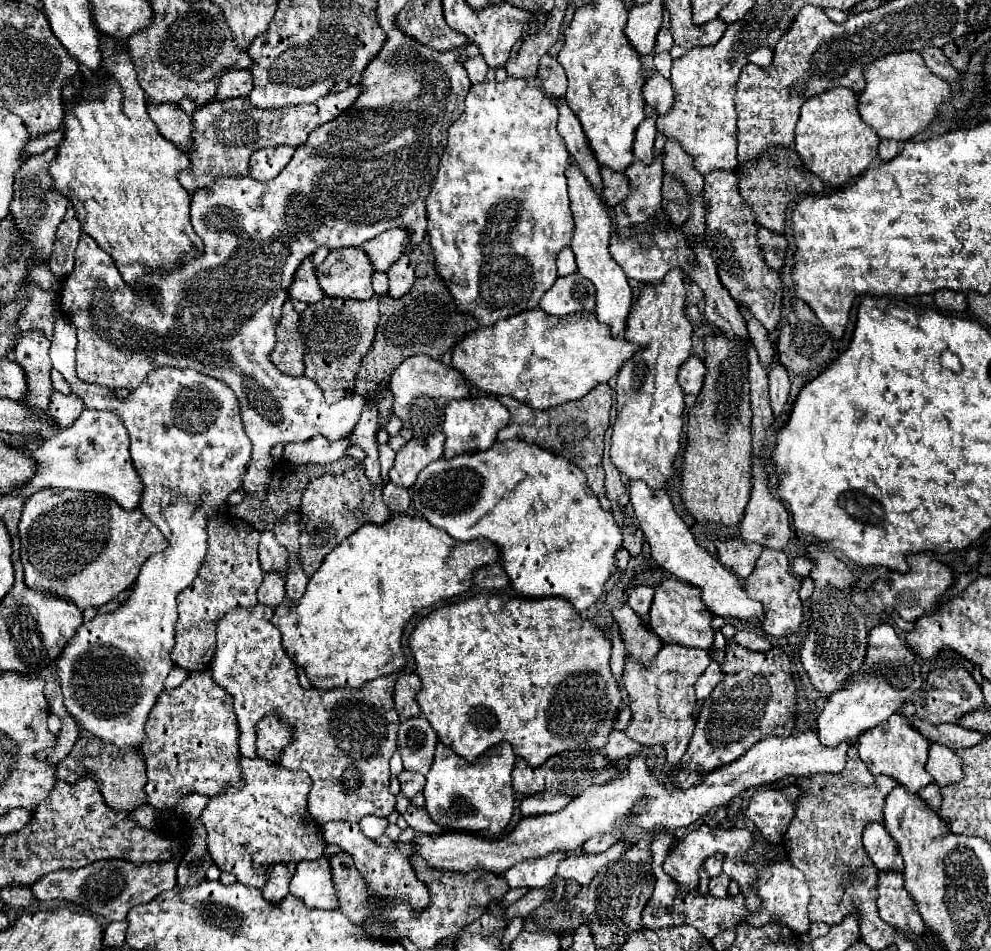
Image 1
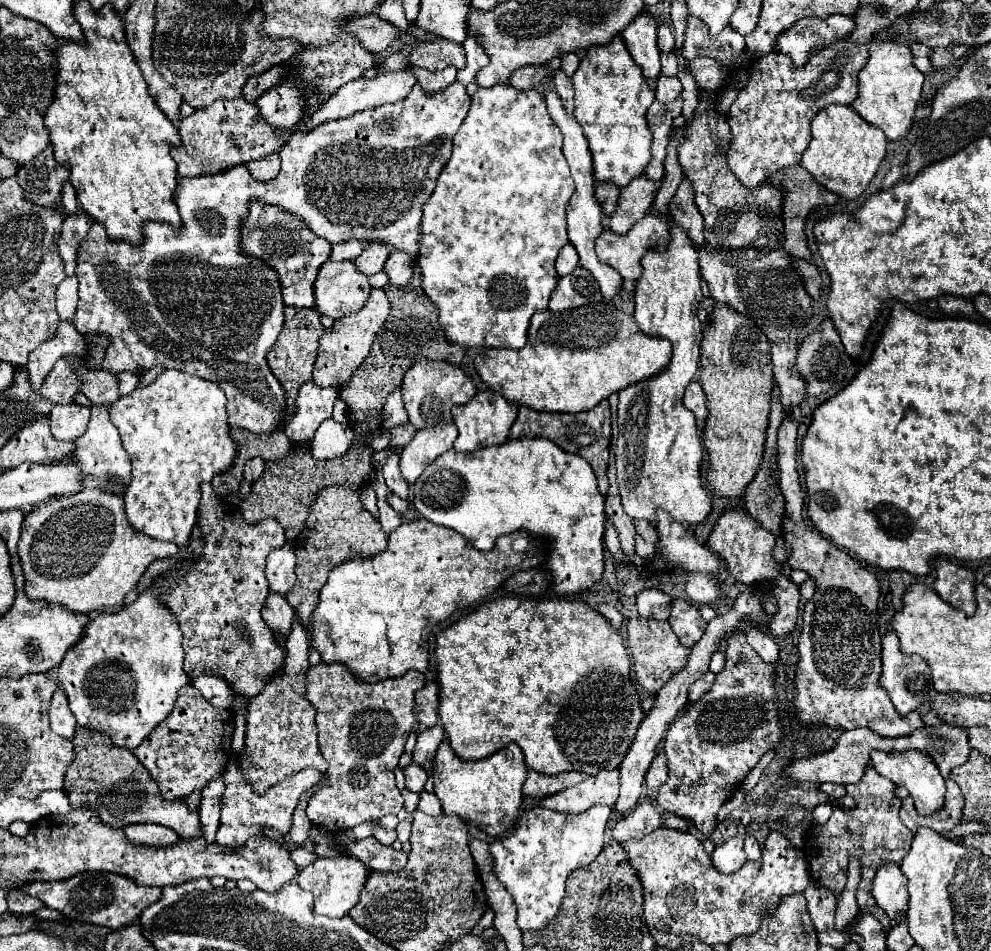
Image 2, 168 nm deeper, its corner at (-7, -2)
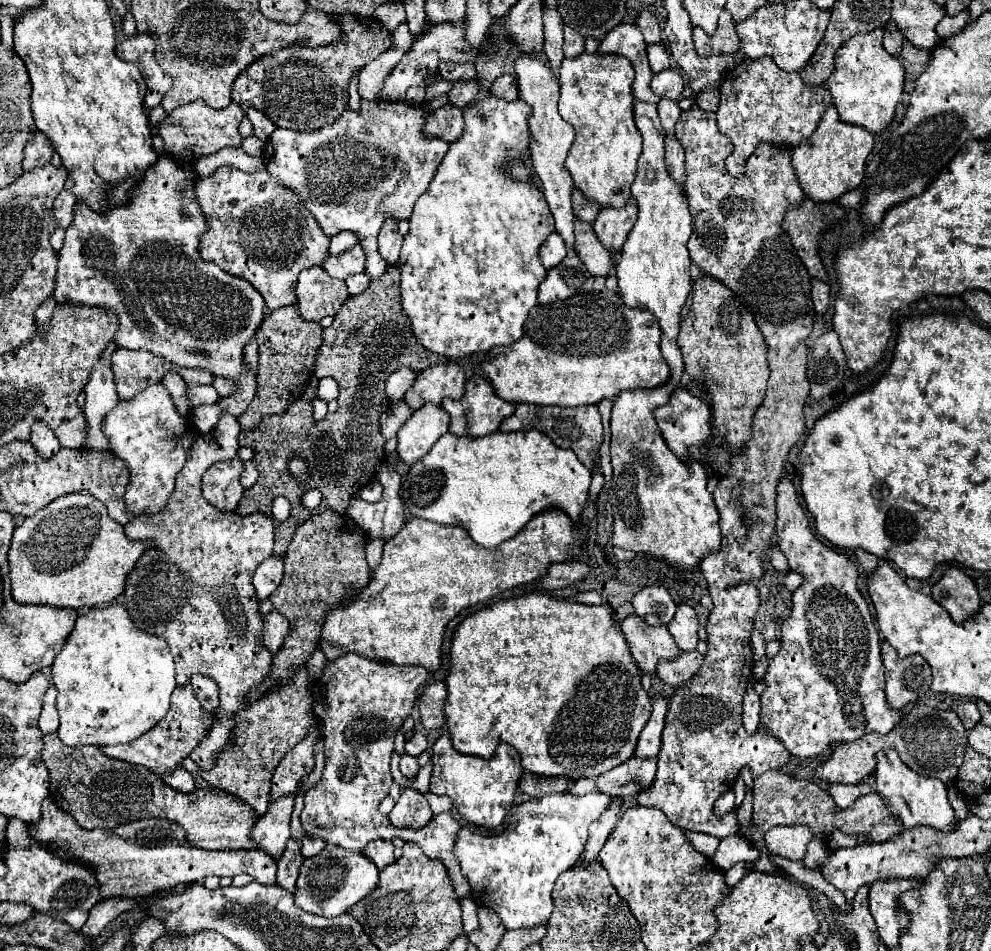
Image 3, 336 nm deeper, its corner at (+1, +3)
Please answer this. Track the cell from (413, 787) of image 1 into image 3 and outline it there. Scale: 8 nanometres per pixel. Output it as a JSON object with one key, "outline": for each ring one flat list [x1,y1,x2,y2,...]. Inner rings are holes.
{"outline":[[402,755,402,761,400,761,400,771,402,771,402,775,404,777,408,777,408,779,414,779,416,777,416,773,418,773,418,761,416,761,416,757,412,757,412,755]]}

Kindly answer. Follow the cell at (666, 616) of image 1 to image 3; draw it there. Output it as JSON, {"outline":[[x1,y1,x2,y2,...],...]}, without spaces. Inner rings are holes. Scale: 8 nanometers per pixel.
{"outline":[[680,603,674,619,668,623,668,631,682,651,694,651,698,643,698,617,694,609]]}

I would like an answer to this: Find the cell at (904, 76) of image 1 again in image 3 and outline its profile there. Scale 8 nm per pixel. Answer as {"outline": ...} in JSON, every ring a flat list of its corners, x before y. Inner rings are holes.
{"outline":[[882,29,868,35,854,35,840,45,834,59,834,71,826,79,826,87,834,97,840,121,864,127,870,133,880,133,890,125,894,107,904,91,904,69,900,61,888,55,882,47]]}

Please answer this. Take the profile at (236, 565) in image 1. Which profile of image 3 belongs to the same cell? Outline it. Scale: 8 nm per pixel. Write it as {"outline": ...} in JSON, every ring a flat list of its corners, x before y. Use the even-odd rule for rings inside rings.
{"outline":[[222,413,216,427,210,433,196,437,188,449,186,463,176,475,176,491,172,493,168,505,158,515,134,517,124,527,124,533,130,539,152,543,126,579,124,607,130,619,140,631,156,635,168,643,174,657,178,687,190,683,190,677,196,673,212,677,220,685,220,715,230,715,244,709,244,697,248,689,264,681,264,677,270,673,272,661,272,653,268,653,262,641,262,619,258,617,258,599,252,589,252,575,256,567,272,555,274,523,264,513,242,517,234,511,218,511,200,497,202,475,216,461,232,459,236,455,240,447,238,433,238,419,230,413]]}

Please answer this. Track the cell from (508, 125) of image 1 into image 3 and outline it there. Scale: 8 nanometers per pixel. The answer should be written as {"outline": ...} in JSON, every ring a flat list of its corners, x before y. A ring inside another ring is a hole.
{"outline":[[488,95,482,103,472,105,470,109,464,111,464,137,460,141,454,141,444,157,444,161,440,163,440,169,436,173,436,177,432,179,428,191,416,201,412,217,410,217,410,231,408,235,404,235,404,243,400,249,400,259,398,259,398,267,400,267,400,305,404,315,410,319,412,323,412,333,416,335,418,343,436,355,448,357,448,359,460,359,460,357,468,357,474,355,478,351,488,351,496,345,512,345,514,341,518,341,522,337,522,329,524,329,524,321,530,313,530,309,536,305,536,293,538,293,538,285,544,281,546,277,546,269,540,263,538,257,538,249,544,243,544,237,548,237,548,233,554,231,554,221,552,221,552,213,548,209,548,203,544,201,538,185,534,183,520,183,510,179,504,169,508,169,508,161,516,159,516,157,528,157,528,141,530,141,530,131,528,131,528,105,524,105,522,101,504,101,498,97]]}

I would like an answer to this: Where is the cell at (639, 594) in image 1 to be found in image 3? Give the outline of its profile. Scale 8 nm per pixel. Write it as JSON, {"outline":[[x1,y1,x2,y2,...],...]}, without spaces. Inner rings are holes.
{"outline":[[644,587,634,595,632,605,648,625,668,625,676,613,676,603,664,587]]}

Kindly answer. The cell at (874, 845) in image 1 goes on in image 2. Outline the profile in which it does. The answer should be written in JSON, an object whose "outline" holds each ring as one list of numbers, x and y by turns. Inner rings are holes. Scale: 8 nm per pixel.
{"outline":[[884,862,876,872,872,894,876,898,876,904,880,904,880,908,886,910,892,924,900,914,906,912,906,882,908,880,904,878,900,866,894,862]]}

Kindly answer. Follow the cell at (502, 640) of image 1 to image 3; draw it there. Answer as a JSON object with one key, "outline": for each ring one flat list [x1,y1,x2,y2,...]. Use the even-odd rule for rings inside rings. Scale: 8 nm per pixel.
{"outline":[[528,593,528,595,516,597,516,599,502,599,502,601,496,601,494,605,466,617,460,623,460,627,456,629,454,639,452,639,450,673,446,677,446,687,448,687,448,699,446,699,446,707,444,707,446,709,446,727,450,731,456,751,460,751,464,755,488,759,488,757,492,757,492,753,496,751,496,747,500,743,508,743,514,749,518,749,518,753,522,757,522,767,526,771,544,775,544,777,568,777,572,781,598,777,598,775,614,769,616,765,624,763,626,759,630,759,634,755,638,735,644,729,644,725,650,717,650,711,652,711,652,701,640,683,640,669,630,655,624,635,612,621,606,607,602,607,602,605,590,607,590,605,574,603,568,599,554,599,554,597,548,597,542,593]]}

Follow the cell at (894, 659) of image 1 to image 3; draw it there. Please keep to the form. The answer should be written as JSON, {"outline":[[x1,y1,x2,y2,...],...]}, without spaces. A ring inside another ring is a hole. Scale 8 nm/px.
{"outline":[[882,641,882,659,886,667,886,697,892,707,902,709,930,691,932,673,922,655,900,659,888,641]]}

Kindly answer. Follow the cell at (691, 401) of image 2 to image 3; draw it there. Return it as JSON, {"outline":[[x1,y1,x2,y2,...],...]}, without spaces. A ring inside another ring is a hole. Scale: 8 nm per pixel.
{"outline":[[676,387,670,395,670,401,658,409,654,409,654,419,662,431,664,441,668,443,670,451,680,457,680,461,688,461,688,457,692,455,690,449,692,447,704,447,710,437,712,437,712,419,710,419,710,407,698,399,696,395,692,395,690,391]]}

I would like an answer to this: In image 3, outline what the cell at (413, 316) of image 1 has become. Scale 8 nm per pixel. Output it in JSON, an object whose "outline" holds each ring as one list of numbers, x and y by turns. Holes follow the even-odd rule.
{"outline":[[388,267,384,277,372,279,368,289,340,307,334,323,324,329,324,343,316,355,314,375,330,375,340,387,338,411,326,415,322,421,312,419,312,405,298,399,284,413,264,417,256,427,242,429,238,435,240,447,254,447,254,465,260,471,254,487,246,489,236,513,264,513,272,517,272,501,276,497,286,497,292,505,290,517,286,521,274,521,274,557,284,557,294,529,314,515,332,511,346,515,348,501,376,477,380,465,384,465,384,437,380,433,378,419,388,409,388,397,384,393,386,379,396,369,408,367,412,371,422,371,426,367,448,363,446,357,436,357,426,349,416,345,408,319,400,313,400,271],[298,455,308,461,310,479,308,483,294,481,288,473,288,457],[308,489,318,489,322,493,322,503,310,511,302,505,302,495]]}

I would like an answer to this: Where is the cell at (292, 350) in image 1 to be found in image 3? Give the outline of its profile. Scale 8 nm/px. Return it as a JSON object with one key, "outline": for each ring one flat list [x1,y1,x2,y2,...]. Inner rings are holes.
{"outline":[[288,305,284,309,276,309,276,313,264,315,262,325,256,331,256,339,260,347,260,369,256,377,258,389,246,413,238,419,246,429,266,415,286,411,290,403,302,397,304,387,314,377,314,359,322,345,322,327,316,321,300,321,296,305]]}

